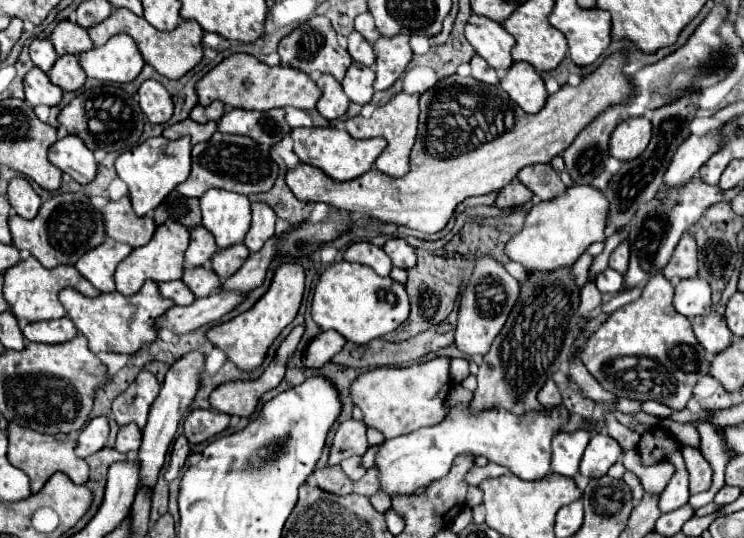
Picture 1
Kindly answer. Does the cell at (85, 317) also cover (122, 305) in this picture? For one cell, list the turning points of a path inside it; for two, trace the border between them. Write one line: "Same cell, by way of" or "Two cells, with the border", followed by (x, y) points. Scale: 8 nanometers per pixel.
Same cell, by way of (104, 316)

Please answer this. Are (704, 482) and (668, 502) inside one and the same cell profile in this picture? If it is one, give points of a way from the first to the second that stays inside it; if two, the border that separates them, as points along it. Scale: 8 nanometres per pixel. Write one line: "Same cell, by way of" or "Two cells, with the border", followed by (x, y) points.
Two cells, with the border (679, 448), (681, 454), (683, 455), (687, 467), (687, 472), (689, 473), (689, 488), (690, 493), (692, 495)

